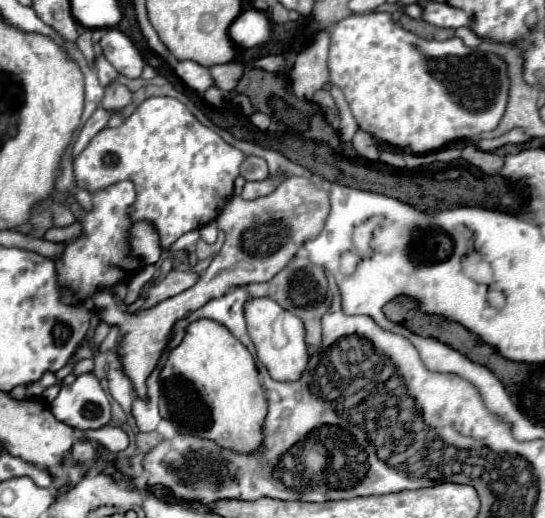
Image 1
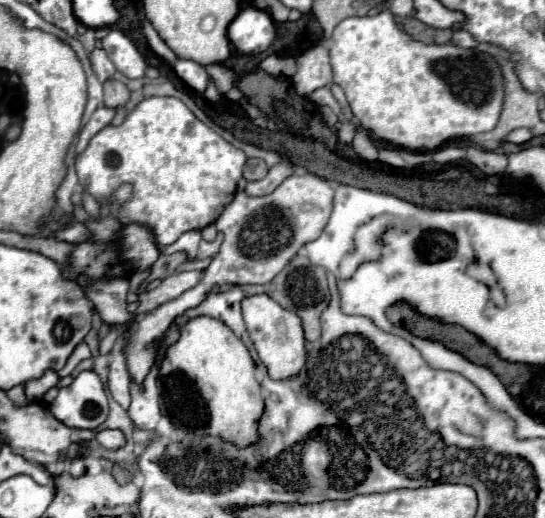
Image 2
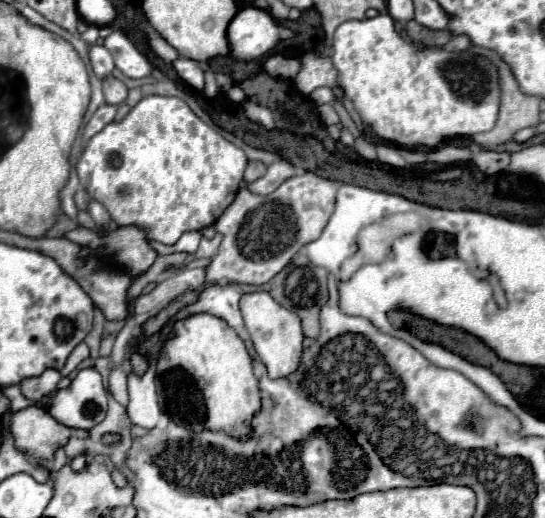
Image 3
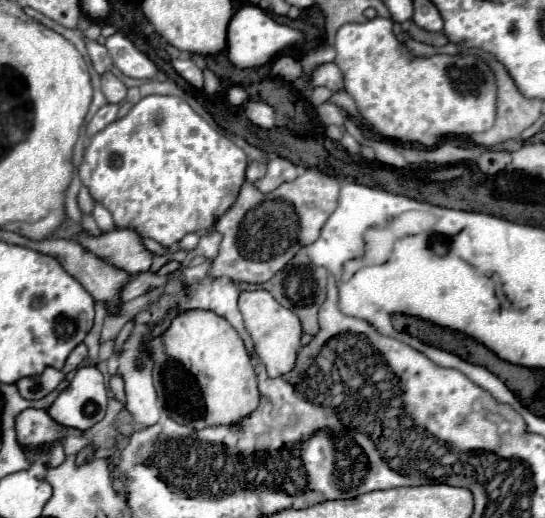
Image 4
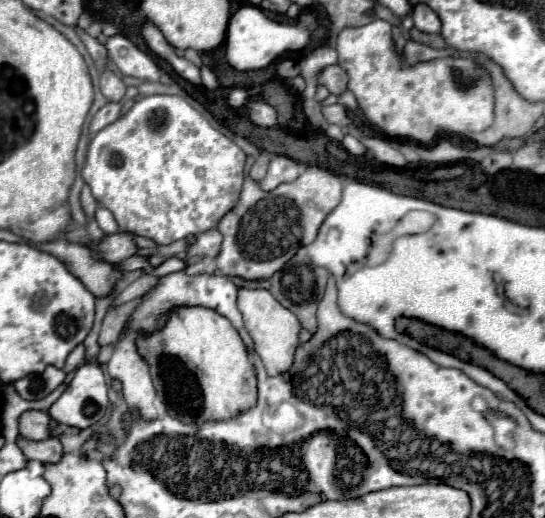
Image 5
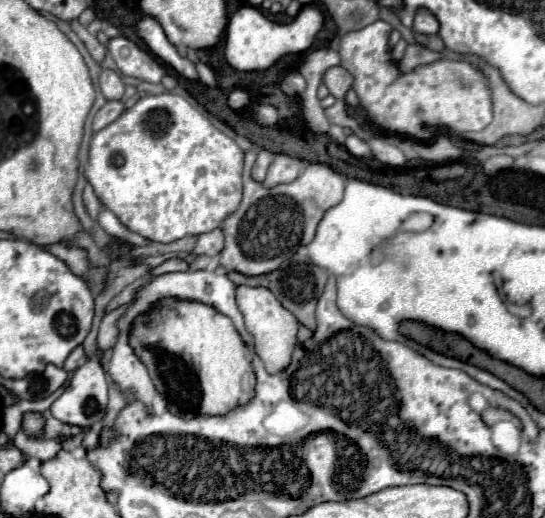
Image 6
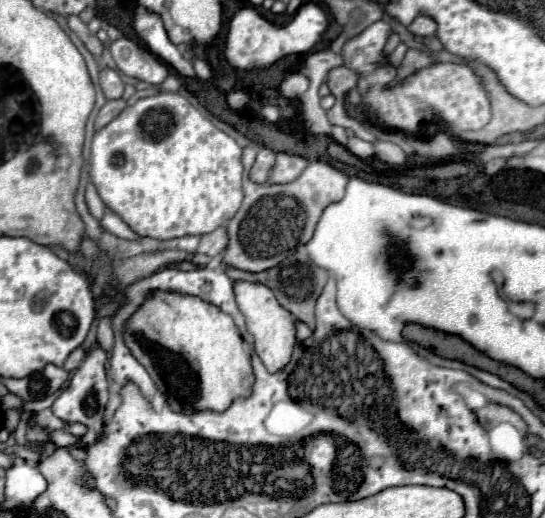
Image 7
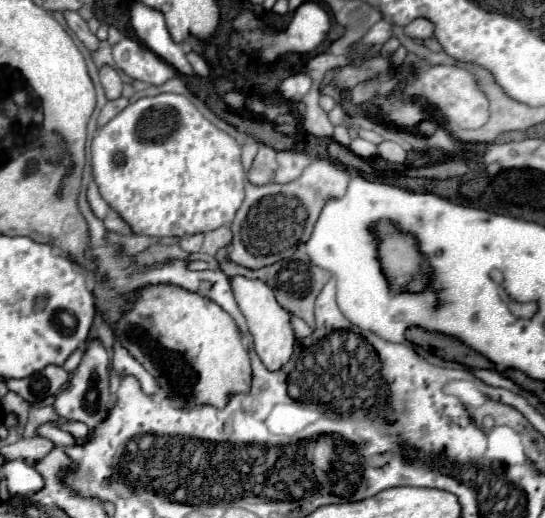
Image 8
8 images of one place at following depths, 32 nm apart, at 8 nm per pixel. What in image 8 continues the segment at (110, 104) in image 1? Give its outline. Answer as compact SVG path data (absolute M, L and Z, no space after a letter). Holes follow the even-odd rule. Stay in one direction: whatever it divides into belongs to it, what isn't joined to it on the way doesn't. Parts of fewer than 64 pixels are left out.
M102 66L100 68L100 84L102 84L108 100L114 100L114 98L122 96L124 82L122 82L120 74L114 68L110 68L110 66Z

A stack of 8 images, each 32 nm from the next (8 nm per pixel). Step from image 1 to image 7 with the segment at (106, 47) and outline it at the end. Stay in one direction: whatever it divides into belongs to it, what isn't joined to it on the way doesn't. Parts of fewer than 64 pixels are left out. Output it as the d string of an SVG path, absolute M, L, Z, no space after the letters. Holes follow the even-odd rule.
M118 38L110 42L110 52L116 66L132 78L144 80L148 84L162 84L162 80L170 74L168 66L164 66L152 52L140 48L136 42L128 38Z

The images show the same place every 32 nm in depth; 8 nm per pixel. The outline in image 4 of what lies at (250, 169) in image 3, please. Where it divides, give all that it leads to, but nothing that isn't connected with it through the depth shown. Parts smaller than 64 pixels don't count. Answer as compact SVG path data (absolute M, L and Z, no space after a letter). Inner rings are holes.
M250 162L246 168L246 180L256 182L266 174L266 164L264 162Z

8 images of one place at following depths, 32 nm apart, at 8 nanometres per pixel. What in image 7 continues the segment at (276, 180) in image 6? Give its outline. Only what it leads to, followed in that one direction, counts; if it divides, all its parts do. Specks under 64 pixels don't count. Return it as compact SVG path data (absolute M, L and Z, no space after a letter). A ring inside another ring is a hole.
M280 152L280 154L276 154L276 164L270 170L266 184L286 184L286 182L292 182L292 180L296 180L302 174L302 170L306 166L308 166L306 158Z

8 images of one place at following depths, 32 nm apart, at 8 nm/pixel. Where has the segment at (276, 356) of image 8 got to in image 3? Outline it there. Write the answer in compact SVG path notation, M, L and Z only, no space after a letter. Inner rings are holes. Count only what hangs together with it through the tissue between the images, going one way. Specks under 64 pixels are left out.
M268 292L244 294L240 300L240 310L244 316L246 330L250 332L250 338L258 352L258 358L268 368L268 376L270 378L286 378L294 370L298 370L300 360L302 360L302 350L304 350L304 344L302 344L304 334L302 334L300 318L294 312L282 308Z

